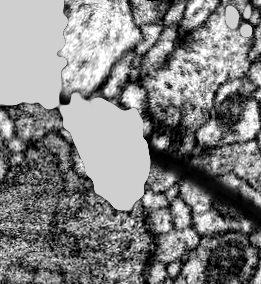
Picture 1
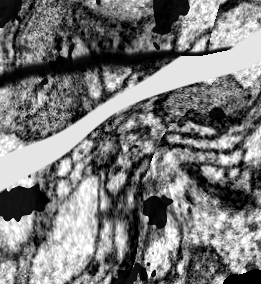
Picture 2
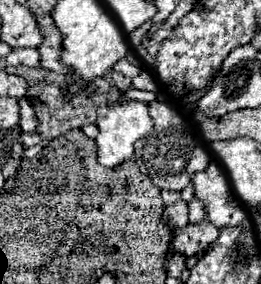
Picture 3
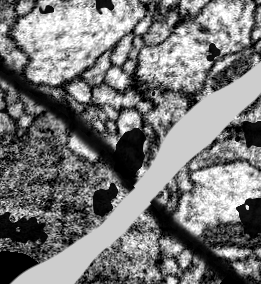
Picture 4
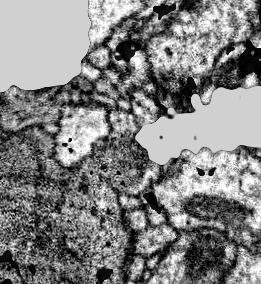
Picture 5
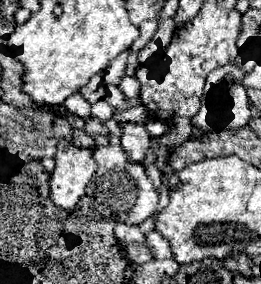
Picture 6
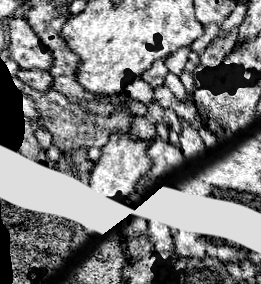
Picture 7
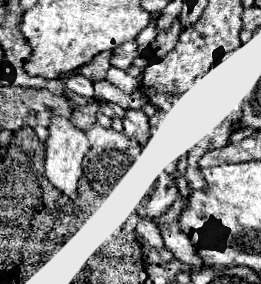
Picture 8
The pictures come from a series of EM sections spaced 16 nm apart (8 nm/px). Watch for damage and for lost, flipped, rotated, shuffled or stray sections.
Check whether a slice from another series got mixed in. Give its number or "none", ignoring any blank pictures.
2

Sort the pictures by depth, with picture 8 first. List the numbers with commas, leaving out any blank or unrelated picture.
8, 4, 7, 6, 1, 5, 3

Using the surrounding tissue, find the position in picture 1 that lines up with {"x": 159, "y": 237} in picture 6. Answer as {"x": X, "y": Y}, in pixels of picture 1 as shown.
{"x": 183, "y": 202}

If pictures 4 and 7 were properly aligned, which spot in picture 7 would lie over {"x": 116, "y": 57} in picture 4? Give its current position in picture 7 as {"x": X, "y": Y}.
{"x": 173, "y": 66}

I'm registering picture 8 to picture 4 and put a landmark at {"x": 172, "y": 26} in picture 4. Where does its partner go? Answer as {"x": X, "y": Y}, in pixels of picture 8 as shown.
{"x": 176, "y": 34}

